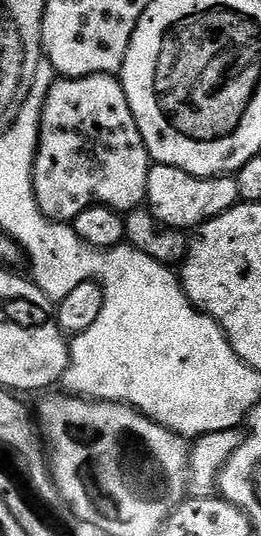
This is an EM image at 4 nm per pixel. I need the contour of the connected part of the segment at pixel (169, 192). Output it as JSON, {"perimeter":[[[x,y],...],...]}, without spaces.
{"perimeter":[[[155,164],[152,165],[147,177],[145,202],[151,214],[157,216],[157,220],[184,232],[198,228],[204,222],[221,216],[227,210],[232,210],[239,201],[239,189],[234,177],[231,176],[198,178],[181,168]]]}

